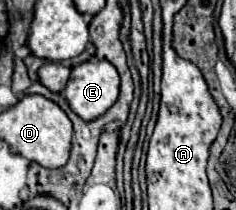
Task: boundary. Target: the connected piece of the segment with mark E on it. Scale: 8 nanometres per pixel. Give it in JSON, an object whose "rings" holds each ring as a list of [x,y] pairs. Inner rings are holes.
{"rings":[[[89,59],[73,67],[63,95],[81,119],[93,121],[117,101],[119,73],[109,61]]]}

